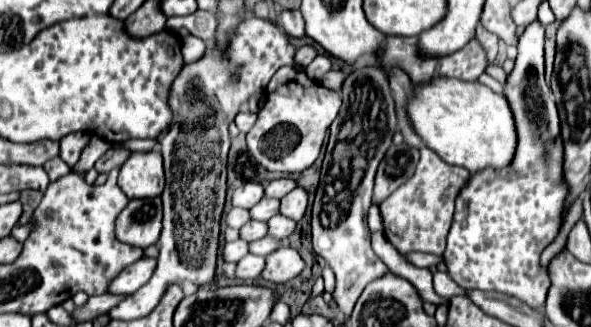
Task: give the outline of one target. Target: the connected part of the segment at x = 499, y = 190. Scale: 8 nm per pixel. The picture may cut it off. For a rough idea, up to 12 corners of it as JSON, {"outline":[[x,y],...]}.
{"outline":[[543,24],[505,98],[513,164],[469,176],[443,254],[461,288],[545,304],[569,186]]}

